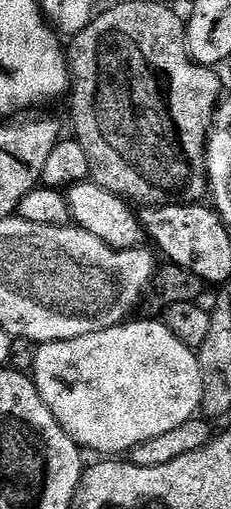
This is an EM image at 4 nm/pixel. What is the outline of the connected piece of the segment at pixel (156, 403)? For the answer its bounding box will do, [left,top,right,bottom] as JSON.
[32,321,203,456]

